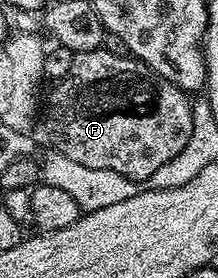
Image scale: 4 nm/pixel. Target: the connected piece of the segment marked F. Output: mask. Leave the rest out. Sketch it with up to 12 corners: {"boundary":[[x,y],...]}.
{"boundary":[[77,51],[48,99],[57,152],[146,181],[193,100],[135,57]]}

